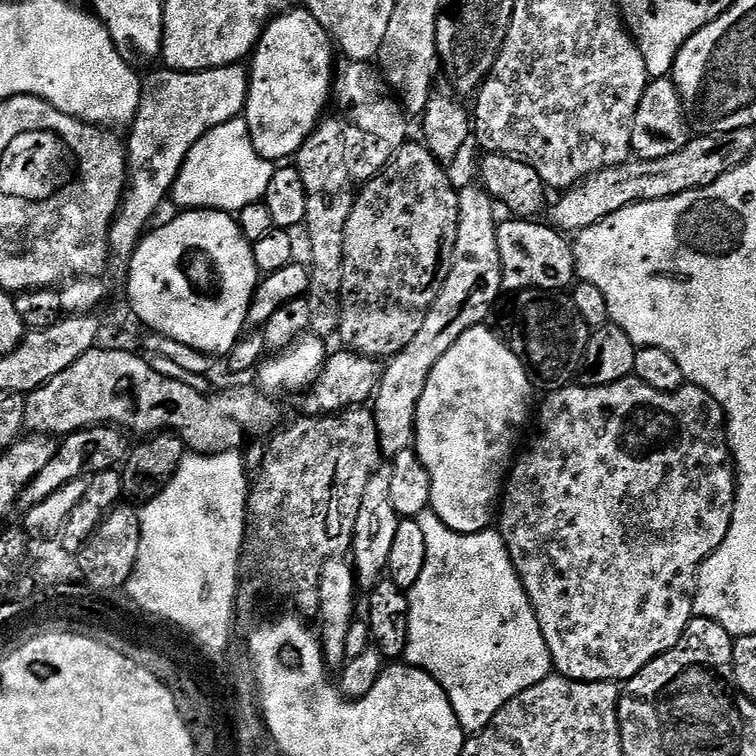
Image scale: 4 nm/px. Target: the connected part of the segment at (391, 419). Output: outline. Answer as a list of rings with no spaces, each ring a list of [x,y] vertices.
[[[483,187],[459,189],[460,201],[458,202],[458,242],[454,242],[454,262],[450,266],[450,274],[446,274],[446,282],[442,282],[442,290],[438,290],[438,298],[434,298],[434,306],[426,314],[426,322],[418,329],[418,335],[406,345],[397,356],[391,357],[383,365],[380,374],[380,385],[376,388],[374,403],[370,411],[376,419],[376,429],[380,435],[380,451],[385,457],[395,458],[403,452],[413,451],[416,443],[416,407],[422,402],[422,390],[426,390],[426,382],[430,382],[430,374],[442,354],[466,334],[466,330],[481,327],[488,316],[488,311],[496,304],[500,291],[505,287],[502,282],[502,266],[498,254],[498,234],[496,226],[497,205],[491,196],[484,191]]]

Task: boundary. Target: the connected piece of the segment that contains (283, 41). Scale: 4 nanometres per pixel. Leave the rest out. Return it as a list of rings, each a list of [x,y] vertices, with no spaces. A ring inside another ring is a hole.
[[[297,6],[287,12],[280,13],[271,22],[268,27],[264,29],[260,36],[260,41],[256,43],[254,51],[251,53],[250,71],[248,73],[248,97],[244,103],[244,110],[242,113],[243,119],[248,121],[248,129],[250,130],[250,138],[254,142],[254,150],[258,150],[258,154],[262,158],[271,160],[273,162],[284,162],[287,158],[295,157],[296,151],[301,148],[306,142],[306,138],[315,130],[317,124],[320,123],[322,117],[325,115],[324,107],[328,104],[328,99],[333,99],[334,96],[334,76],[332,80],[332,52],[334,53],[334,41],[328,32],[321,26],[321,24],[311,16],[308,9],[303,6]]]

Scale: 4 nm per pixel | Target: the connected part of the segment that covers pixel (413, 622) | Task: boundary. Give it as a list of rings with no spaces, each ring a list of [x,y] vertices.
[[[431,510],[415,519],[418,526],[422,526],[422,535],[426,538],[426,566],[422,566],[418,582],[407,589],[410,614],[403,659],[411,667],[430,674],[430,678],[442,686],[465,733],[475,734],[492,723],[492,716],[498,714],[510,698],[553,675],[550,650],[546,646],[546,638],[542,638],[530,598],[499,531],[455,532]]]

